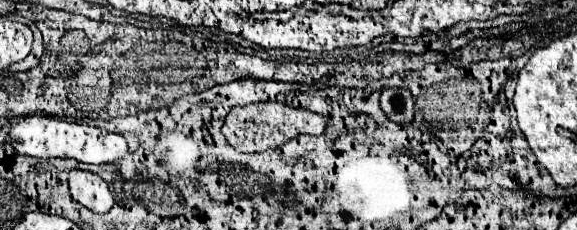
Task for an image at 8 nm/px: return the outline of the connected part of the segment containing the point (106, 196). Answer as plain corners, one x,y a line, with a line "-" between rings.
73,169
69,173
69,187
73,199
95,213
107,213
113,207
113,195
99,175

